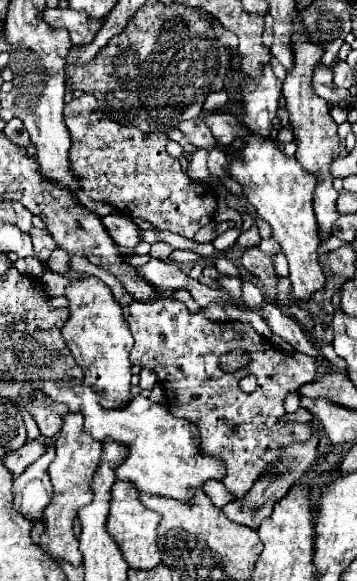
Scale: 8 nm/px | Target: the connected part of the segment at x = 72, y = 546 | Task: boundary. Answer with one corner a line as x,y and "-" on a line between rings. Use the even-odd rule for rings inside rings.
66,413
62,417
64,425
58,433
58,441
56,441
56,459
50,463
50,481
52,481
52,501
48,503
46,511
44,511
44,535
42,535
42,543
40,547
50,553
52,557
64,559
72,565
80,565
82,563
82,553
78,549
78,537
72,533
72,525
74,519
78,515
78,511
92,501
92,479
94,479
94,471
98,469
98,463
102,459
102,443
98,443
96,439
90,439
90,435
86,435
82,423
82,413

